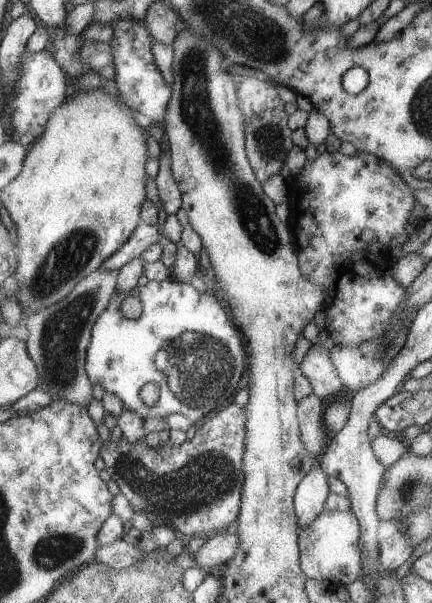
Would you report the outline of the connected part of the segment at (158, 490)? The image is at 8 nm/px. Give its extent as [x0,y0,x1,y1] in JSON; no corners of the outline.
[100,404,247,540]

